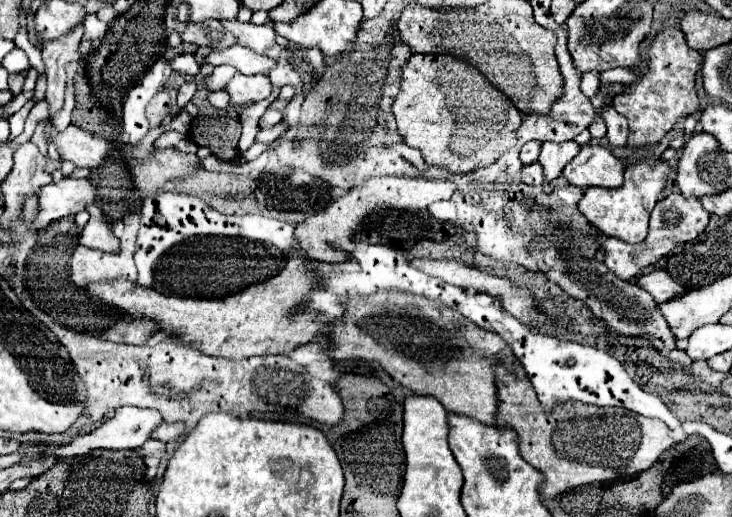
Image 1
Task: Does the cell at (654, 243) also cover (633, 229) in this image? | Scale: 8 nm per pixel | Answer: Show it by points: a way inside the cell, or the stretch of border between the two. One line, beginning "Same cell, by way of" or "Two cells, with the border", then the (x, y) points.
Two cells, with the border (596, 233), (601, 234), (602, 237), (615, 237), (617, 240), (625, 241), (626, 243), (641, 243), (648, 236), (649, 218), (660, 198)

